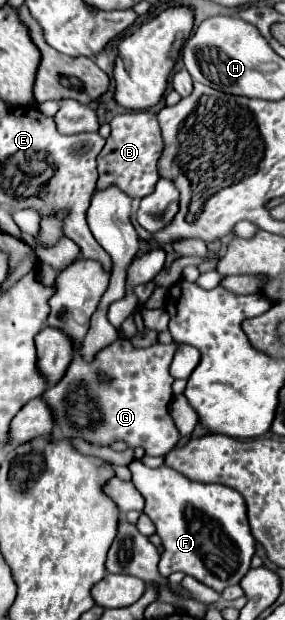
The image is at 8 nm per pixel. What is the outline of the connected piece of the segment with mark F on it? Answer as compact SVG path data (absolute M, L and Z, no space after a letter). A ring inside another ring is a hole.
M134 459L128 467L132 483L146 499L144 513L156 525L156 533L164 545L164 553L158 563L160 575L168 577L174 571L182 571L218 593L222 593L228 585L238 585L248 573L250 559L254 555L254 537L248 527L242 495L224 485L200 485L166 465L150 469L141 460Z

